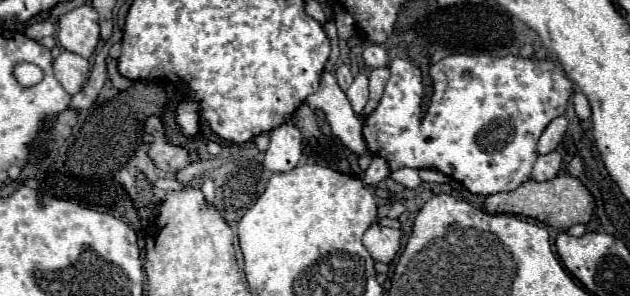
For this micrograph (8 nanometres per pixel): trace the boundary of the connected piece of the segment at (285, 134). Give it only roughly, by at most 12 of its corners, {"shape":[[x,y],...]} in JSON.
{"shape":[[294,124],[270,132],[264,166],[292,170],[302,156],[302,134]]}

